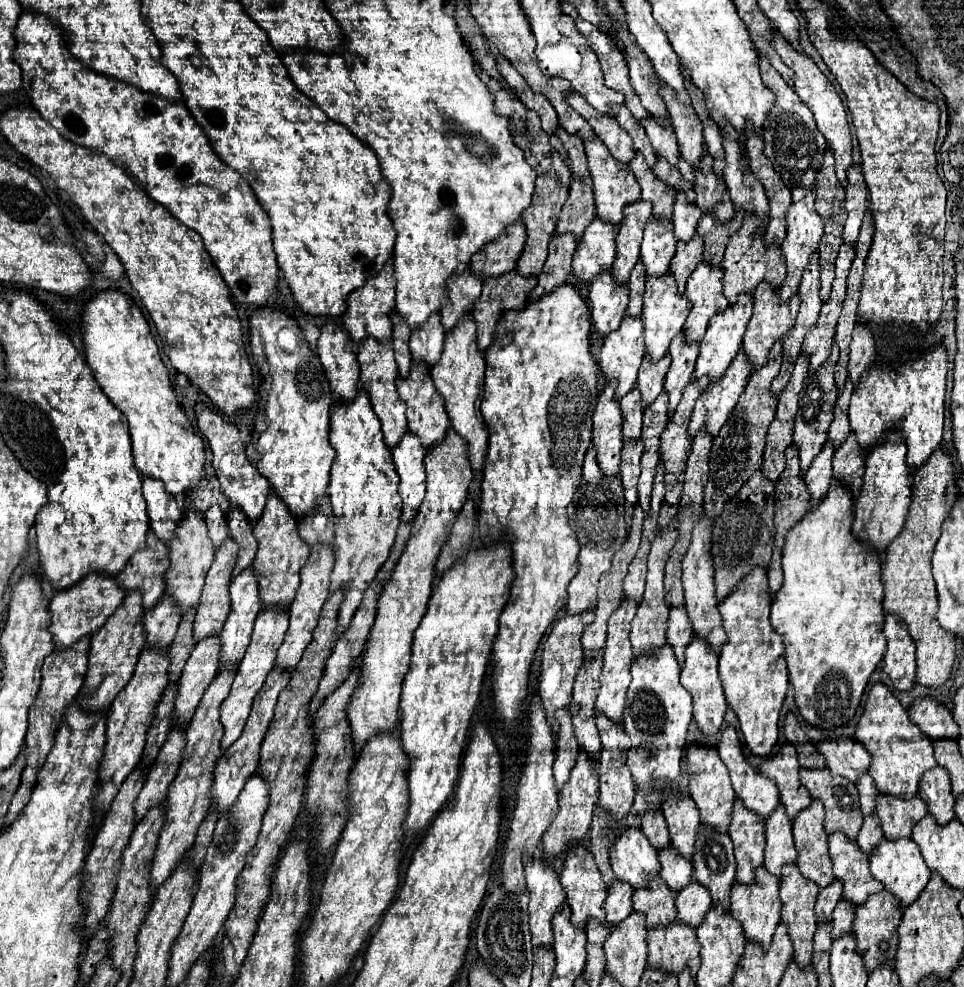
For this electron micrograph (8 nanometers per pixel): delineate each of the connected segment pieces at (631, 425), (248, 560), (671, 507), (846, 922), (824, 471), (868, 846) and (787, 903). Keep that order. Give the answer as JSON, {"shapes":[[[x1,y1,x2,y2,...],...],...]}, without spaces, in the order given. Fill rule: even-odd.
{"shapes":[[[632,388,626,396,620,398,622,414,624,414,624,440,638,440,640,438,640,428,642,428,642,404,640,404,640,392,638,388]],[[230,508,228,512,228,528,230,528,230,536,238,542,240,552,238,552,238,560,234,566,234,574,240,574,244,568,248,568,254,562,256,550,258,550,258,542,252,534,252,524,246,518,244,512,240,512,240,508]],[[664,502,662,508,660,508,660,518,658,518,660,528,664,528,676,514,678,514,678,504,668,504,668,502]],[[844,898,838,902,838,906,834,908,834,916,832,916,832,924,834,924,834,928,832,928,832,938,840,936,840,934,852,932,854,910,856,910,856,906,854,906,852,902,848,902,848,900,844,900]],[[828,440,820,454,812,460,812,466,806,472,806,484,810,488,810,504,816,508,824,496,828,494,828,488,832,484,832,456,834,456,834,444]],[[876,814,864,816,864,824,860,828,860,834,856,836,856,842,860,844,860,848,864,852,870,852,874,848,874,844,880,842,882,838,884,838,884,832,880,826,880,818]],[[786,864,780,876,780,900,782,900,782,922,788,926,790,940,794,944,794,960,800,968,812,962,812,938,816,932,816,916,814,916,814,902,820,888,816,882,804,878,796,864]]]}

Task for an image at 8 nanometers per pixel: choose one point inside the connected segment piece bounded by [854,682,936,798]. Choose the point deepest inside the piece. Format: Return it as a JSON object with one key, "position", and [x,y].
{"position":[900,752]}

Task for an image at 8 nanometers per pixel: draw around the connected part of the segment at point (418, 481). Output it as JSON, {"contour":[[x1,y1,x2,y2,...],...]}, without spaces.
{"contour":[[406,432,392,448,392,458,396,472,400,476,400,496,402,496,402,520,410,522,418,508,420,502,424,500,426,494,426,474,424,474,424,454,426,450,420,444,420,438,412,432]]}

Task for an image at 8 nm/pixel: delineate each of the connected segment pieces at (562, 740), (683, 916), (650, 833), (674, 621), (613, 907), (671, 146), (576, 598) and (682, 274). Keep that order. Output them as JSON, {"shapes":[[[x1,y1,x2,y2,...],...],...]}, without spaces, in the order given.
{"shapes":[[[560,708,556,712,556,720,560,724,560,730,556,734,556,762,554,762,554,778,556,778,556,788,564,786,570,770,574,768,576,756,580,752,576,736,574,736,574,726,572,726,572,716,568,708]],[[692,880,686,888,682,888,676,898,678,918,694,928,704,920,704,914,710,910,710,906,712,906,710,892,696,880]],[[650,808,648,812,644,812,644,816,642,816,642,832,648,836,650,844,656,850,670,844,666,820,664,820,664,816,662,816,662,812,658,808]],[[670,608,666,638,668,638,668,644,674,648,678,664,684,664,684,650,688,642,694,638,694,630,684,608]],[[612,880,608,886,608,896,604,902,604,910,606,910,606,920,610,924,618,924,620,920,624,920,630,912,632,912,632,888,628,882,622,880]],[[654,116,642,120,646,134,654,146,654,152,662,158,666,158,672,166,678,164,678,144,676,144,676,134,670,124,660,124]],[[590,446,584,456,582,478,578,482,576,494,568,506,570,526,578,536,580,554,578,554,578,574,568,584,568,614,580,614,588,608,596,606,596,584,600,574,610,568,610,560,616,550,626,540,626,514,624,514,624,490,620,482,620,474,606,476,596,462,596,448]],[[698,234,692,236,692,240,688,242,678,242,676,256,672,258,672,264,670,264,670,272,676,276,676,282,678,282,678,292,684,292,688,276,702,260,702,246,704,246,704,240]]]}

